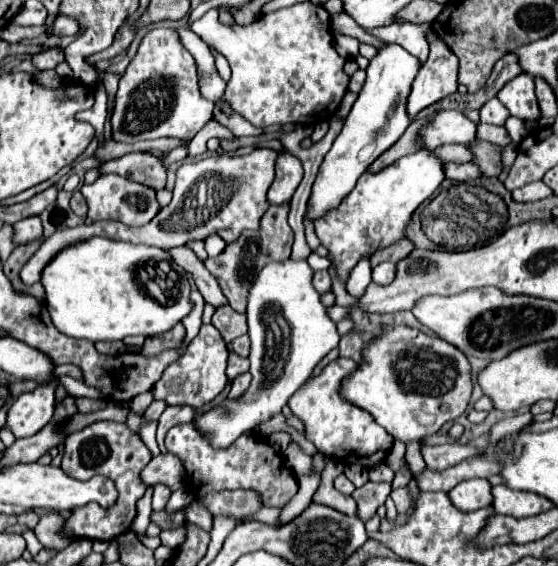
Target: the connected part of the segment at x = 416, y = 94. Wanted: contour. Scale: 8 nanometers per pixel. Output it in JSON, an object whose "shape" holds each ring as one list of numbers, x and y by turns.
{"shape":[[435,32,429,34,429,58,413,80,411,94,407,98,407,112,411,118,425,106,457,90,457,62,459,60,451,48,447,48]]}

